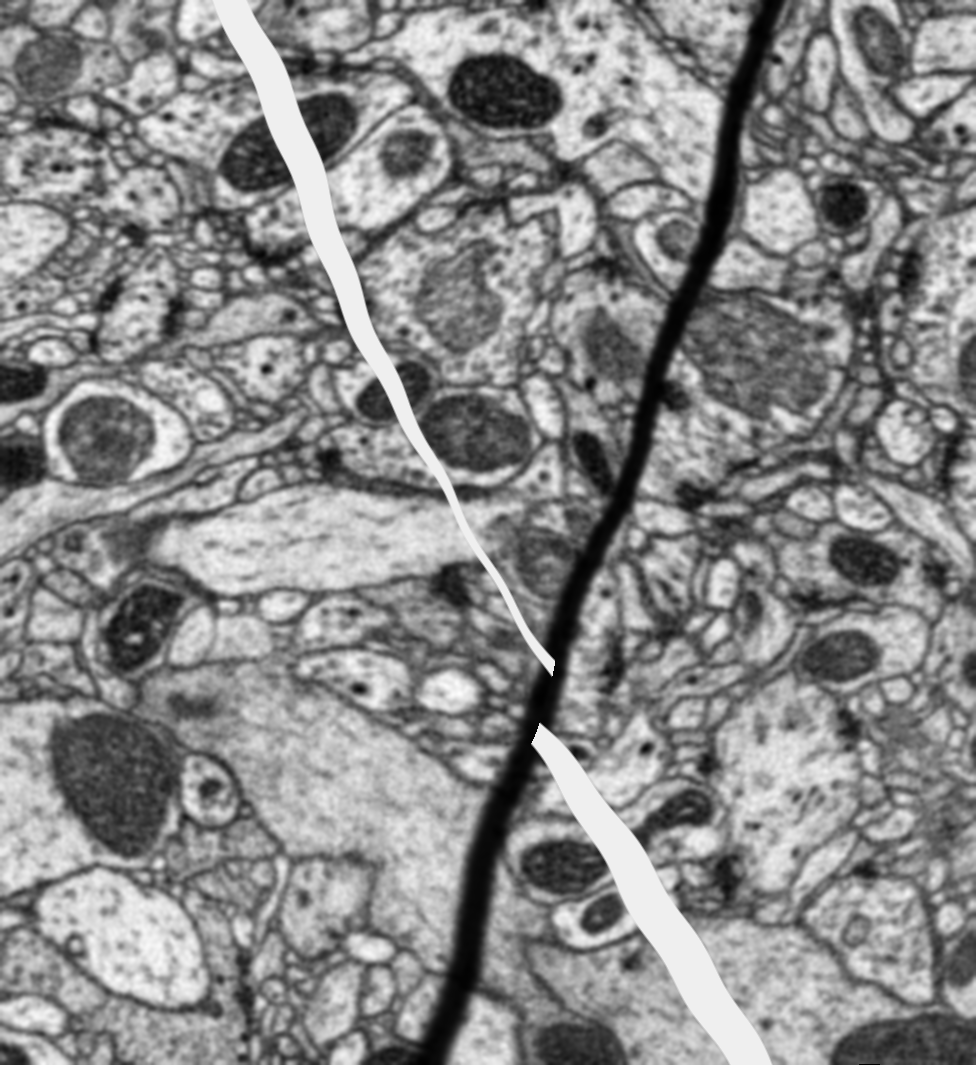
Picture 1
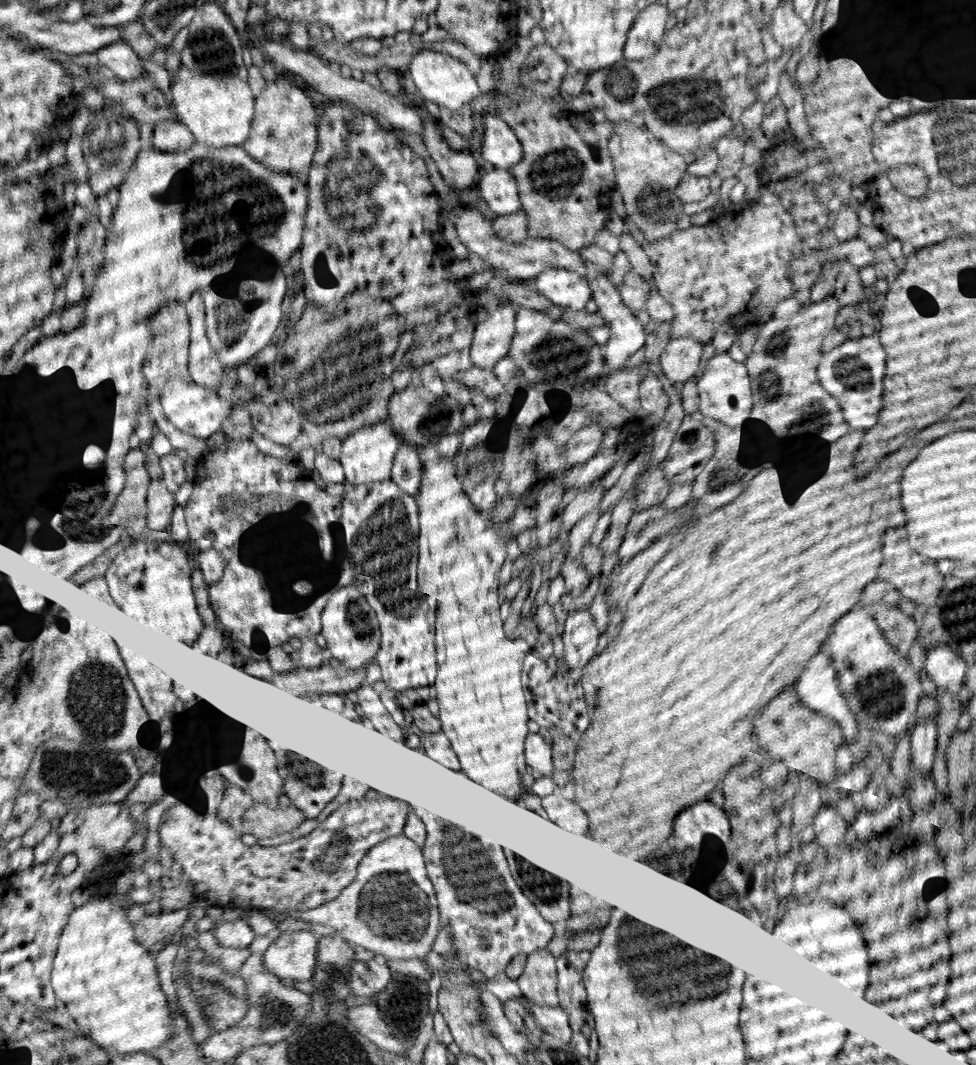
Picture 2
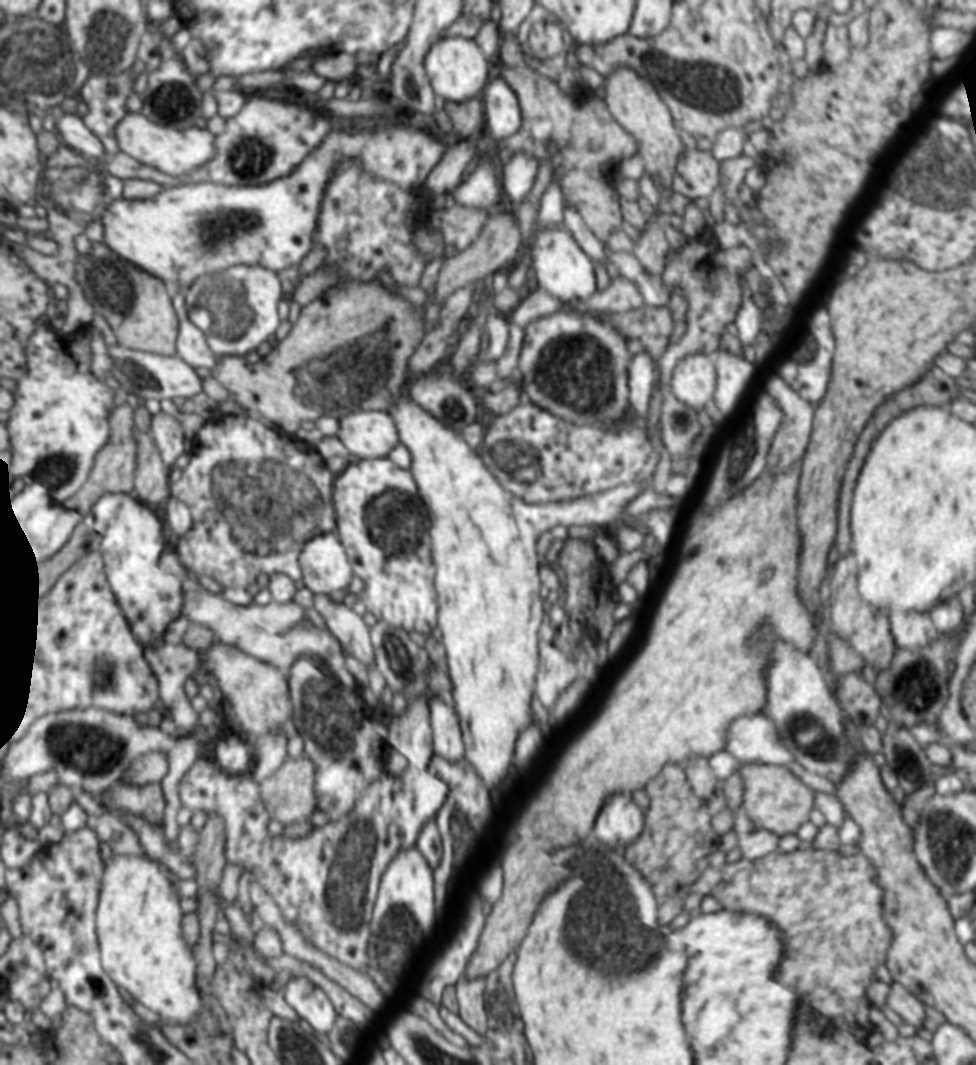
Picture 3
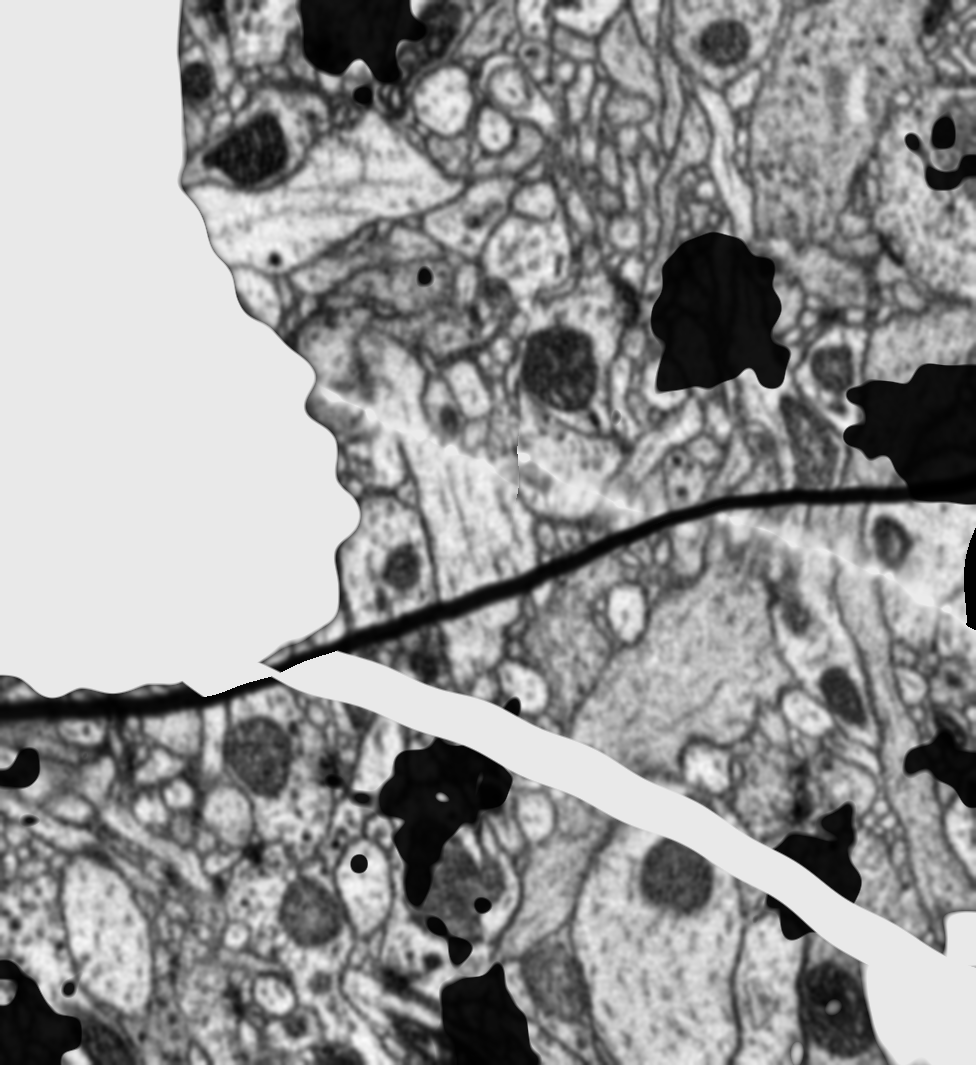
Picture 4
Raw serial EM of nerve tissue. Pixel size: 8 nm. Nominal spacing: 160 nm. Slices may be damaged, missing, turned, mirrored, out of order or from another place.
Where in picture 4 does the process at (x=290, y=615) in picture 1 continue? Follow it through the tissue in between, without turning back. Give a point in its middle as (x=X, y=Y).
(x=525, y=688)

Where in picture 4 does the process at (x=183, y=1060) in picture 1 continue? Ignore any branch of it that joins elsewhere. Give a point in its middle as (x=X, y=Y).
(x=853, y=1022)

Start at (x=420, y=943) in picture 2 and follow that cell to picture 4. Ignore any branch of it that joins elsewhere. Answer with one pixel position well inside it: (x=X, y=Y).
(x=365, y=880)

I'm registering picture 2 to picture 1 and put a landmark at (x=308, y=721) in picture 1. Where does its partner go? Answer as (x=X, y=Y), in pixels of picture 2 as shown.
(x=634, y=735)

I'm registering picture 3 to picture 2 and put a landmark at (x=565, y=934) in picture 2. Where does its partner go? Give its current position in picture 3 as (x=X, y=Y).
(x=502, y=936)

